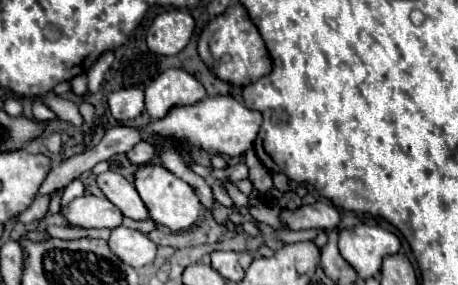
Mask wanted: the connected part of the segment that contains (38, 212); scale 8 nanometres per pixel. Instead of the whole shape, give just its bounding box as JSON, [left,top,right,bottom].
[19,190,63,224]

